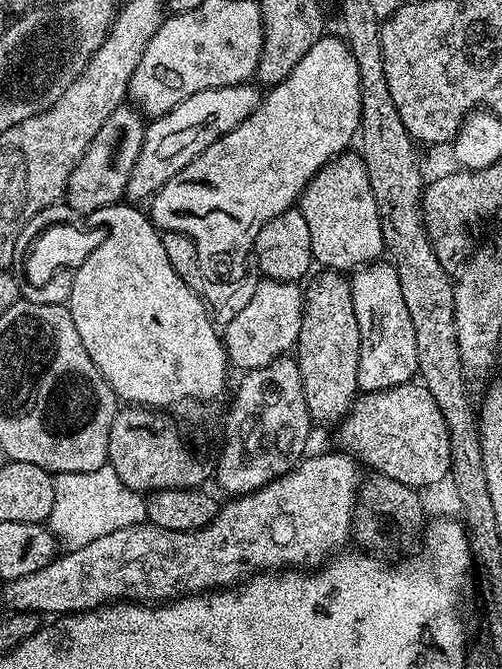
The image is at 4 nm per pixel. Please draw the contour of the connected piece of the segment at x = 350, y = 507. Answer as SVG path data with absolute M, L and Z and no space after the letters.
M343 450L336 452L324 452L321 456L309 455L301 459L297 467L291 468L285 476L279 476L276 480L271 480L266 486L254 490L245 496L238 496L227 501L219 509L216 517L204 528L192 529L189 532L179 532L178 530L163 529L162 526L154 525L149 522L126 526L124 529L115 530L110 534L105 534L102 538L95 538L94 542L89 542L81 549L65 551L57 555L42 570L36 570L34 574L26 574L22 578L3 581L4 600L9 604L9 609L17 613L39 613L46 614L71 614L73 612L90 612L99 610L109 602L167 602L182 596L195 596L201 592L211 592L213 590L223 590L229 586L239 585L241 582L253 577L258 572L269 570L296 570L303 566L305 569L312 570L317 566L323 565L337 550L343 549L344 544L353 535L352 515L356 509L356 497L360 491L362 483L361 465L349 453Z

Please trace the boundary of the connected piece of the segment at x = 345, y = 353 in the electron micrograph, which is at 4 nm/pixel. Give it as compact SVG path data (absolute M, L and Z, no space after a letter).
M331 270L317 271L307 284L303 289L302 330L298 330L294 359L302 374L302 390L313 421L317 425L336 426L351 412L352 401L358 395L360 331L354 314L352 285L345 273Z

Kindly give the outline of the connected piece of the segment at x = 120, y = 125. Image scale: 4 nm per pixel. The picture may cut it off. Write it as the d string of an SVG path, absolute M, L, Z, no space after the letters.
M122 106L102 122L102 130L94 134L94 142L82 154L78 166L70 174L66 203L80 218L87 218L94 210L102 210L125 199L126 182L130 182L130 170L138 162L138 150L142 150L142 138L146 120L135 107Z

